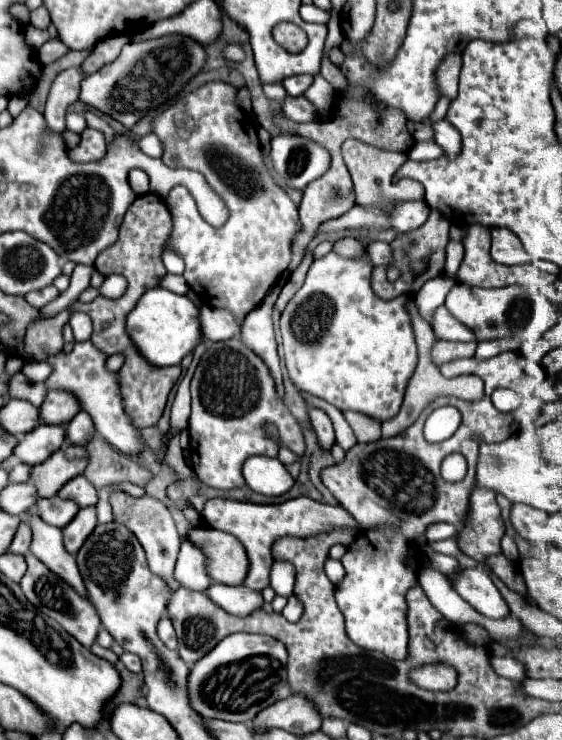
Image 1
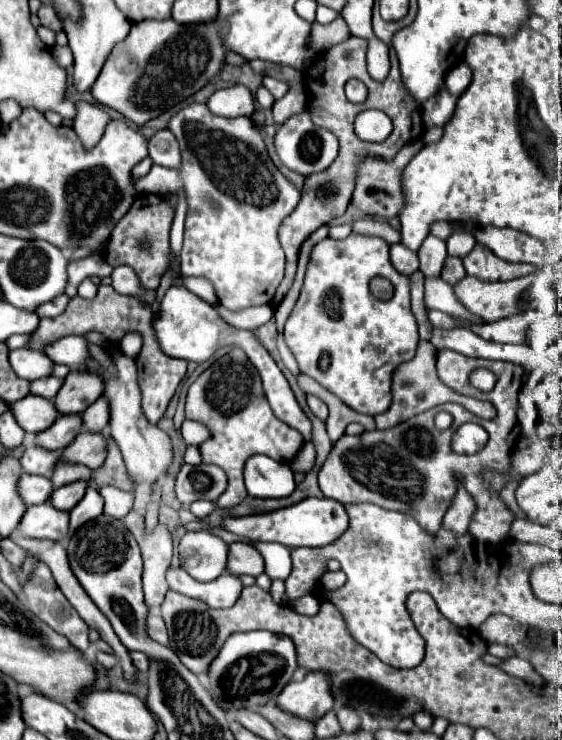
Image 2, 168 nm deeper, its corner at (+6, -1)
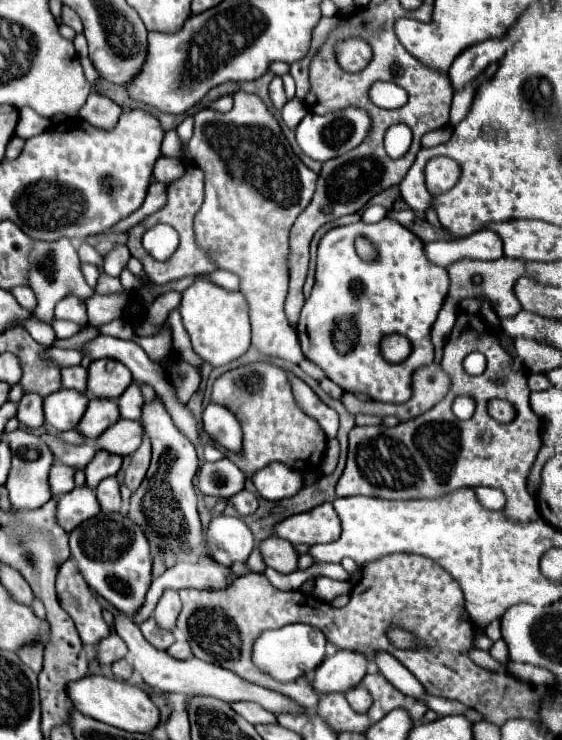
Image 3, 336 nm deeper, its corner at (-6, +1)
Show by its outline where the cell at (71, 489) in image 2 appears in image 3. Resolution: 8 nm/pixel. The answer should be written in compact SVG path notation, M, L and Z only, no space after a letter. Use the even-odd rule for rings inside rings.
M98 451L96 457L90 463L92 465L88 465L84 469L84 473L86 473L86 487L96 489L102 479L112 477L112 475L118 473L120 463L122 463L122 457L112 455L112 453L106 453L106 451Z

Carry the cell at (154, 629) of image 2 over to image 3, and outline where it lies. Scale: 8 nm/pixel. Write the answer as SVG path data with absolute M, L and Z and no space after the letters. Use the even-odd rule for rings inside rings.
M150 617L146 623L140 623L140 629L142 629L146 641L148 641L152 647L162 649L162 651L168 649L168 647L176 641L176 635L174 635L174 633L168 633L166 629L160 629L160 627L152 621L152 617Z

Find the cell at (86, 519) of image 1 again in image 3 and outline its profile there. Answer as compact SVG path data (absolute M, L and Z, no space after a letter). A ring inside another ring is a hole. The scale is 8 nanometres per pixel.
M116 477L100 481L96 487L96 499L100 501L102 511L120 511L120 485Z

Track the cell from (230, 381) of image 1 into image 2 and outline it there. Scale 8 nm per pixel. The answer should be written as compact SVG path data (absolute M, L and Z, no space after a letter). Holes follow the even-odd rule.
M234 349L226 357L218 359L190 385L186 399L186 417L208 425L208 429L212 431L212 437L200 445L200 451L204 463L214 463L228 475L228 489L216 501L220 509L236 507L246 497L242 471L244 463L252 455L260 453L280 463L290 463L304 445L304 437L290 425L284 425L270 409L260 375L242 349Z

